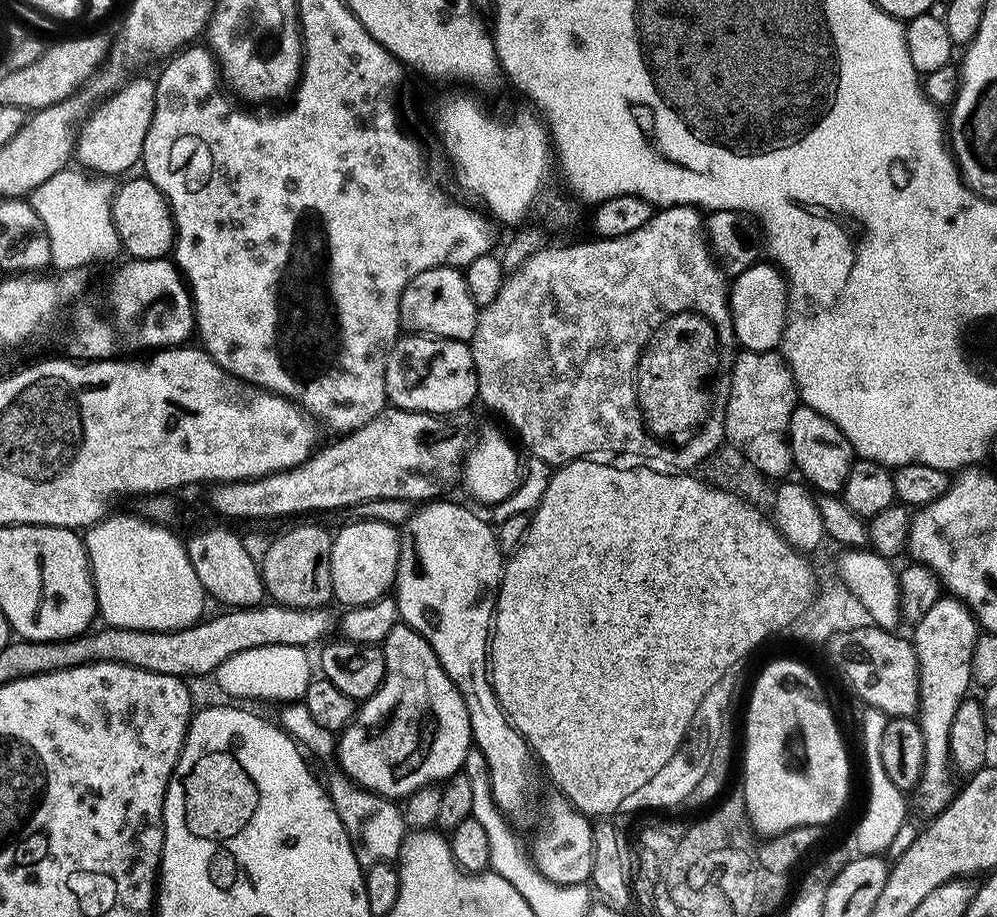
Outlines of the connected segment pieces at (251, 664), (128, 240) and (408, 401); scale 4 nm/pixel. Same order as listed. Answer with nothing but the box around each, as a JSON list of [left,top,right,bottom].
[[214,646,338,760],[112,174,176,260],[386,334,478,417]]

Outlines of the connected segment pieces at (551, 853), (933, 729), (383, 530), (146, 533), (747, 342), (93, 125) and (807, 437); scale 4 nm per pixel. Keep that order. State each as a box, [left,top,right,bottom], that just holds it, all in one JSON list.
[[530,794,594,884],[910,598,978,817],[330,519,400,608],[83,514,205,632],[730,262,788,352],[74,79,156,178],[788,406,854,494]]

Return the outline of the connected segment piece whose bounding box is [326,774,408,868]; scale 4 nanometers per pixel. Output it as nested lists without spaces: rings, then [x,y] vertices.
[[[343,774],[335,775],[326,780],[328,796],[351,840],[352,849],[361,867],[367,868],[370,865],[393,861],[400,853],[408,830],[401,807],[395,801],[365,792]]]

